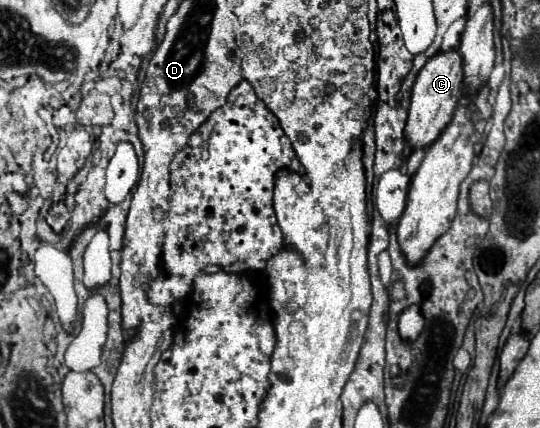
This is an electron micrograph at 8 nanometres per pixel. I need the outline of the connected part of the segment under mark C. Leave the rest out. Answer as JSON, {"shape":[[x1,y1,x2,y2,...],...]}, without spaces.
{"shape":[[458,50,436,54,420,70,416,84,412,88,408,122,406,122,406,128,404,128,404,140,412,150,428,148,442,134,442,130,450,124,452,114,454,114,458,100,462,96,462,82,464,82,462,58,460,58]]}

